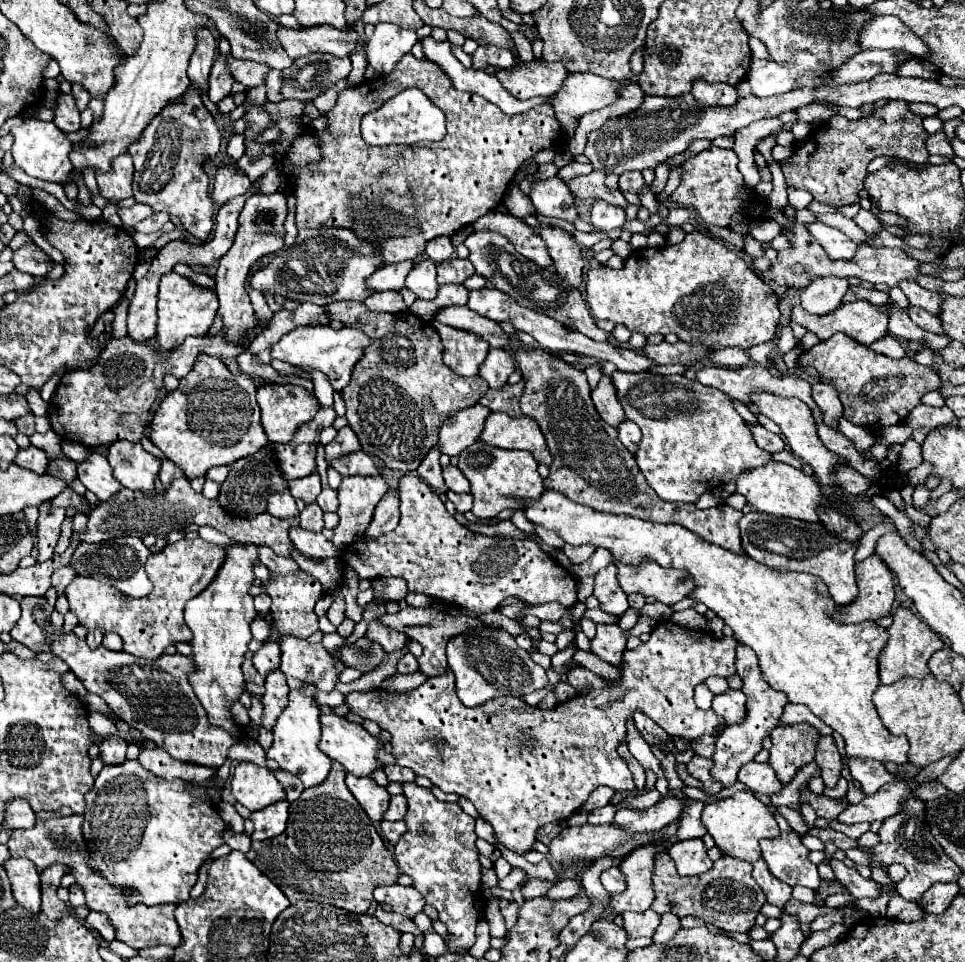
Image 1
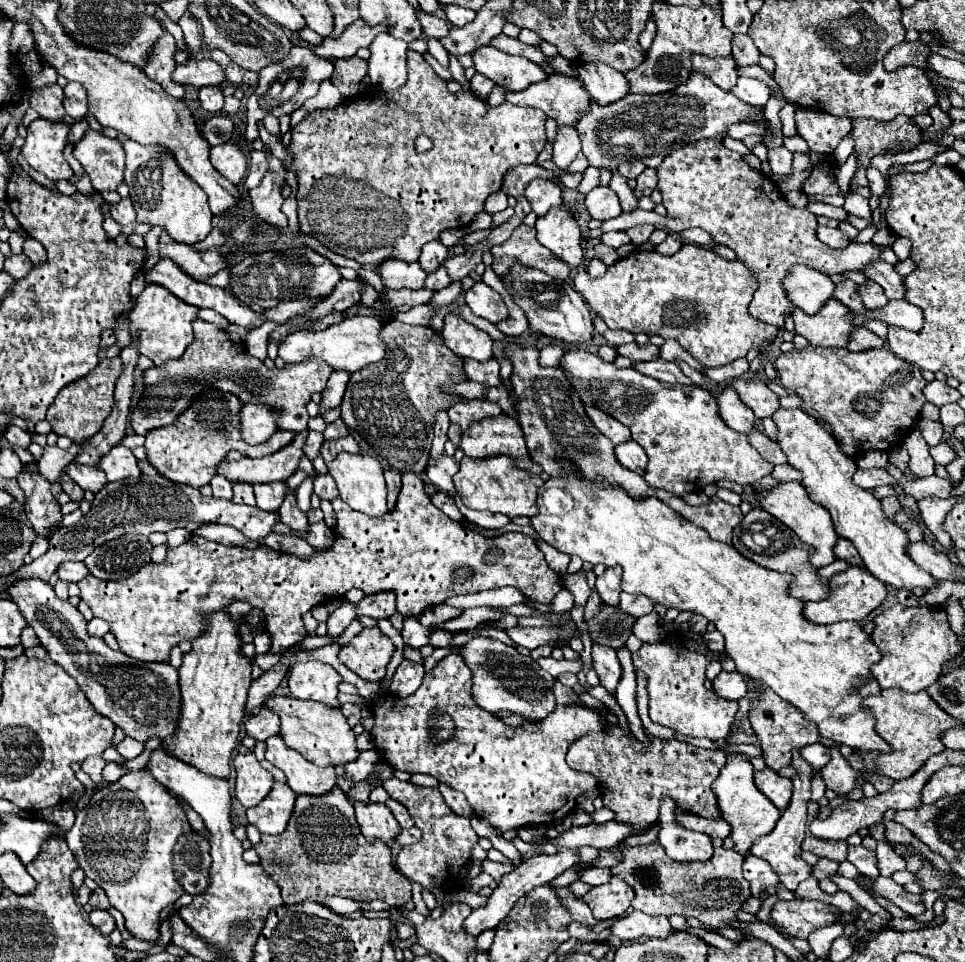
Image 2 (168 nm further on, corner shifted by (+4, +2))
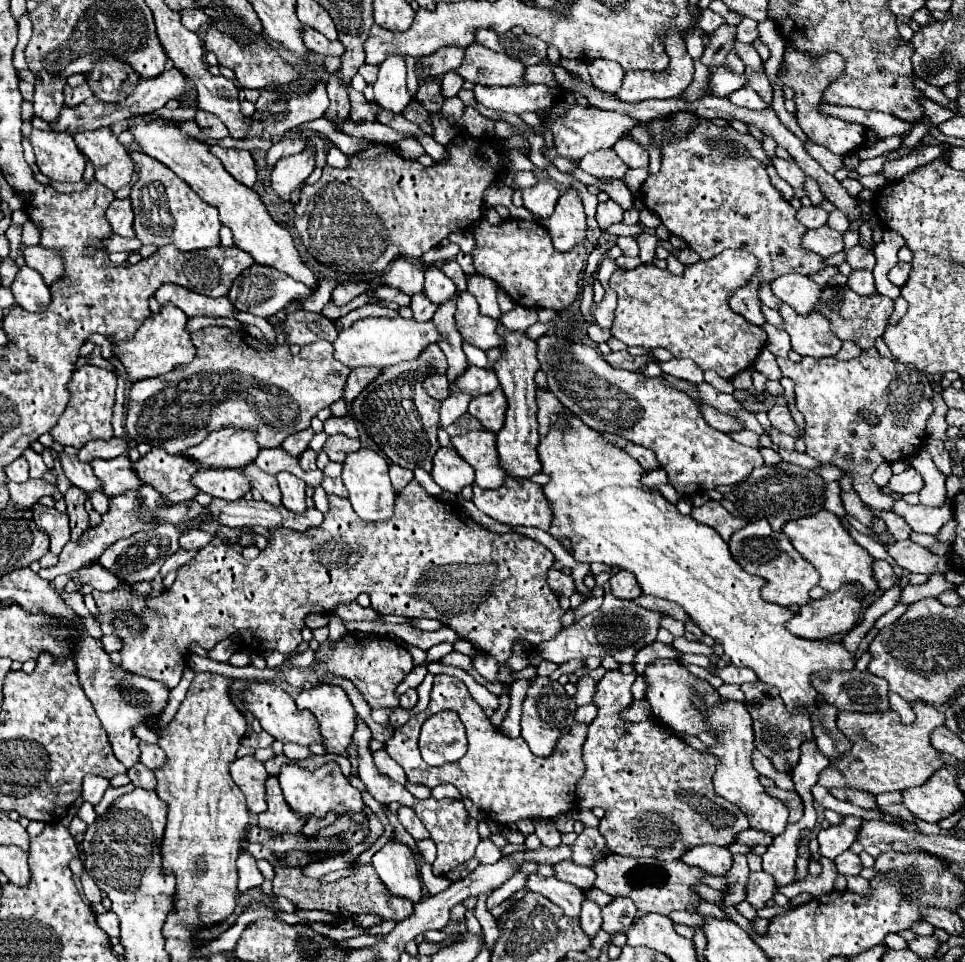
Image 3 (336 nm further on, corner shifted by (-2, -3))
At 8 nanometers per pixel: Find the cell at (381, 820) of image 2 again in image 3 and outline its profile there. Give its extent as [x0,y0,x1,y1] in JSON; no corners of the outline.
[373,841,421,901]

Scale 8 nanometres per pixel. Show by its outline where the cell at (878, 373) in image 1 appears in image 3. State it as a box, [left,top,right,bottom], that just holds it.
[777,349,933,511]

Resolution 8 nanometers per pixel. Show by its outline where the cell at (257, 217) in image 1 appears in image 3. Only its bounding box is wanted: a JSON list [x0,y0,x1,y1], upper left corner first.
[271,147,315,199]

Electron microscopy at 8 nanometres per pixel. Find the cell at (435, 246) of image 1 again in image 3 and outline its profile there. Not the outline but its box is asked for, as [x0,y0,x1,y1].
[423,267,457,305]

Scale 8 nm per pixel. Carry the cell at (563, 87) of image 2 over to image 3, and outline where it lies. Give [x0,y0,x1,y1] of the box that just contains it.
[473,85,553,113]

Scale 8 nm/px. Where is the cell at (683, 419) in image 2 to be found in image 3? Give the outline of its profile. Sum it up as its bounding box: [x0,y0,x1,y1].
[537,335,763,497]

